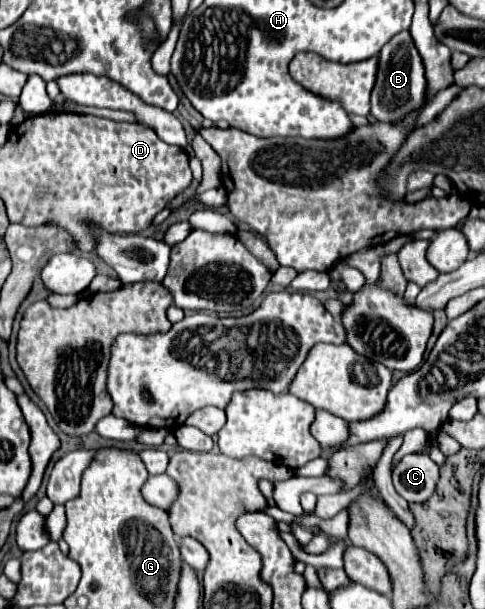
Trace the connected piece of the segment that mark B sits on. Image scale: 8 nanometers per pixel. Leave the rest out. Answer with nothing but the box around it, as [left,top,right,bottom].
[370,30,424,122]

